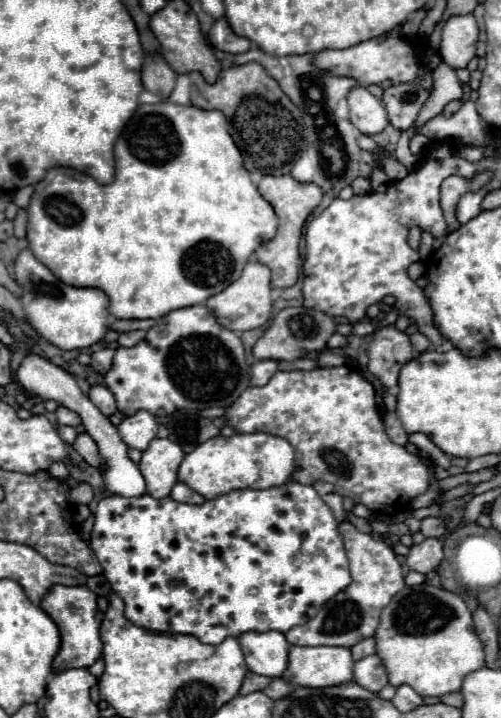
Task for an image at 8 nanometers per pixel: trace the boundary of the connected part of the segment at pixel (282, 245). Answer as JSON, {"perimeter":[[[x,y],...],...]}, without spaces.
{"perimeter":[[[264,175],[262,181],[258,183],[258,191],[274,207],[280,223],[278,223],[278,231],[276,231],[274,239],[262,243],[256,251],[256,257],[262,265],[266,265],[272,271],[272,287],[292,287],[300,273],[298,243],[300,243],[302,227],[304,227],[308,215],[320,205],[322,189],[312,183],[298,183],[292,175],[282,175],[282,177]]]}

